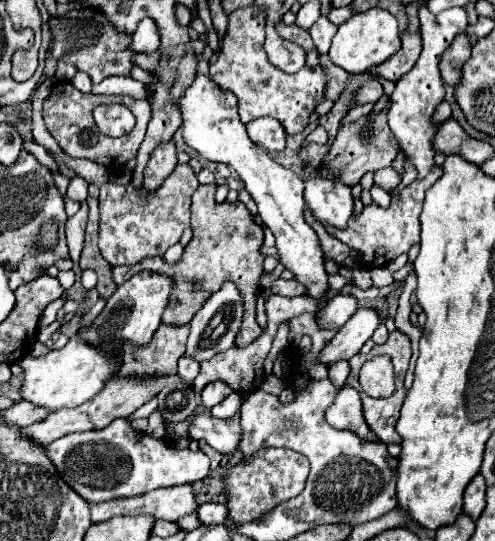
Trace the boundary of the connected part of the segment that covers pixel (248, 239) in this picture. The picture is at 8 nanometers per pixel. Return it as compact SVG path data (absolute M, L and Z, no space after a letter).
M199 185L192 196L191 229L194 231L192 241L186 245L182 261L168 265L160 257L144 259L138 265L132 267L112 267L112 277L116 285L122 285L132 275L140 271L152 271L170 277L172 281L172 293L168 307L164 309L162 323L164 325L188 325L192 321L192 315L208 301L208 295L212 291L218 291L224 283L224 279L236 283L240 287L240 293L244 295L244 319L240 325L240 331L236 333L236 347L246 347L252 341L256 341L262 333L260 325L256 323L256 293L260 291L260 277L262 277L262 263L264 255L260 253L264 233L262 227L252 221L250 211L244 207L244 203L217 203L215 201L215 190L217 185Z

